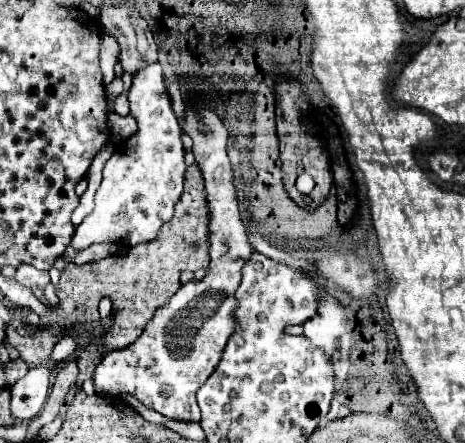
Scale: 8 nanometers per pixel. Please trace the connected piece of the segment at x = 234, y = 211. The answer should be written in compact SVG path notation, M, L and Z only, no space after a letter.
M188 96L186 98L186 112L182 116L182 126L184 132L192 138L192 154L202 170L204 176L204 184L206 184L206 194L208 194L208 208L210 208L210 264L208 264L208 274L204 276L204 280L200 282L188 282L182 284L182 288L178 290L178 294L174 294L174 298L168 302L168 306L164 306L162 310L158 310L158 314L154 314L152 322L146 324L146 330L142 332L142 338L138 342L134 342L134 346L122 348L122 350L114 350L110 354L104 356L104 360L96 366L96 372L92 376L96 394L106 394L106 396L120 396L124 392L136 396L146 408L152 408L156 412L160 412L166 418L174 418L174 420L200 420L200 410L196 404L196 390L198 386L202 386L208 376L214 372L214 368L218 366L224 346L228 342L228 338L232 336L234 328L236 328L236 316L234 310L238 306L236 300L236 290L240 286L240 270L242 266L248 262L248 258L252 256L254 248L248 240L248 232L244 228L244 222L240 218L240 208L238 208L238 196L236 196L236 188L232 182L232 164L228 158L228 140L230 134L224 126L224 122L220 120L220 116L212 110L212 106L208 106L206 100L198 100Z

